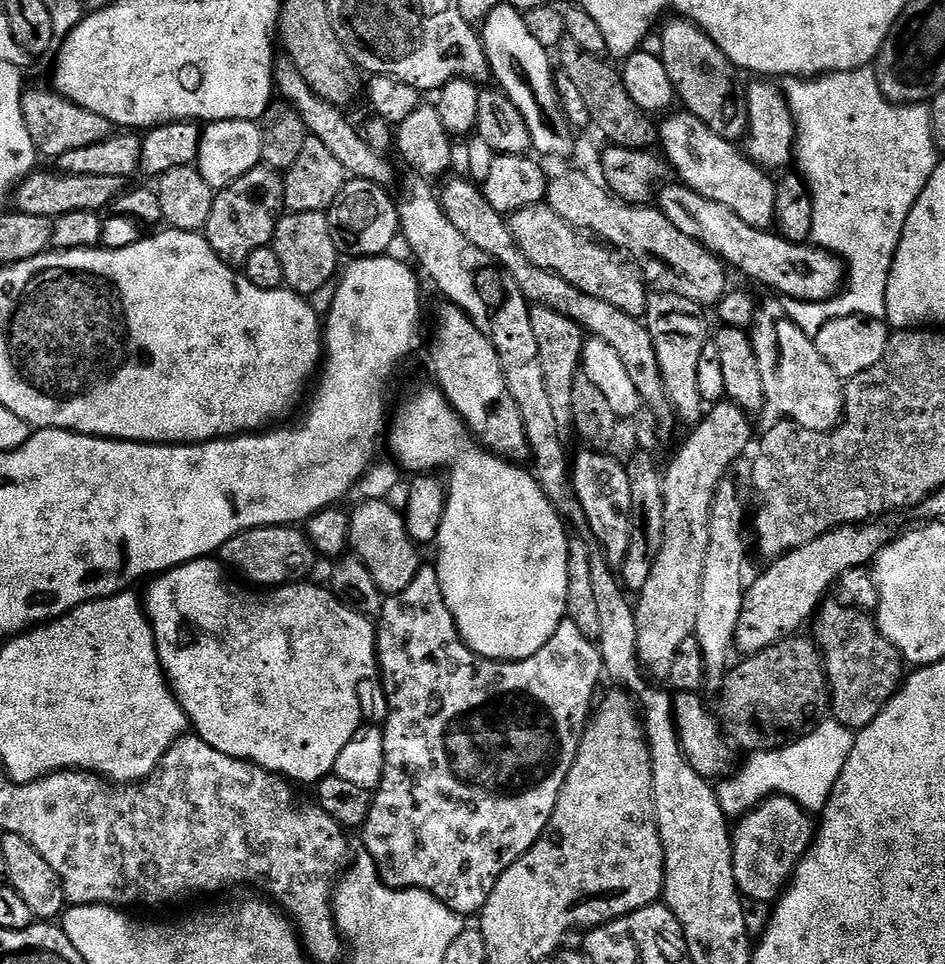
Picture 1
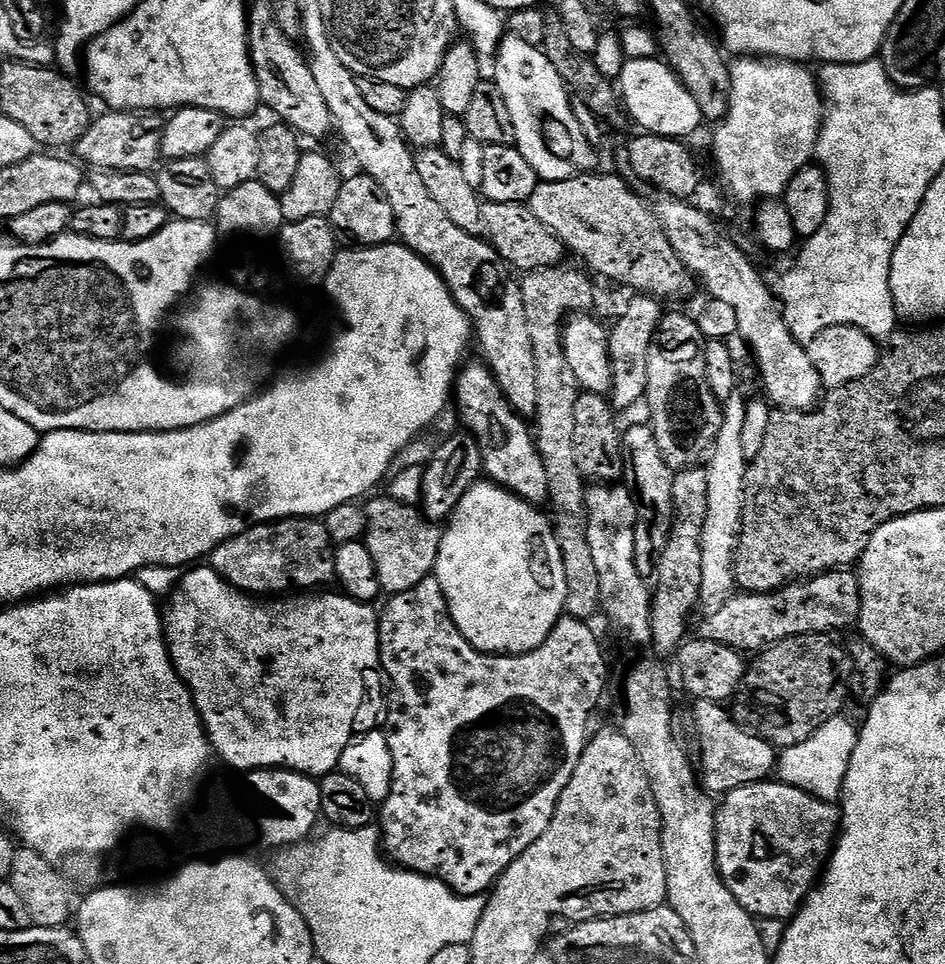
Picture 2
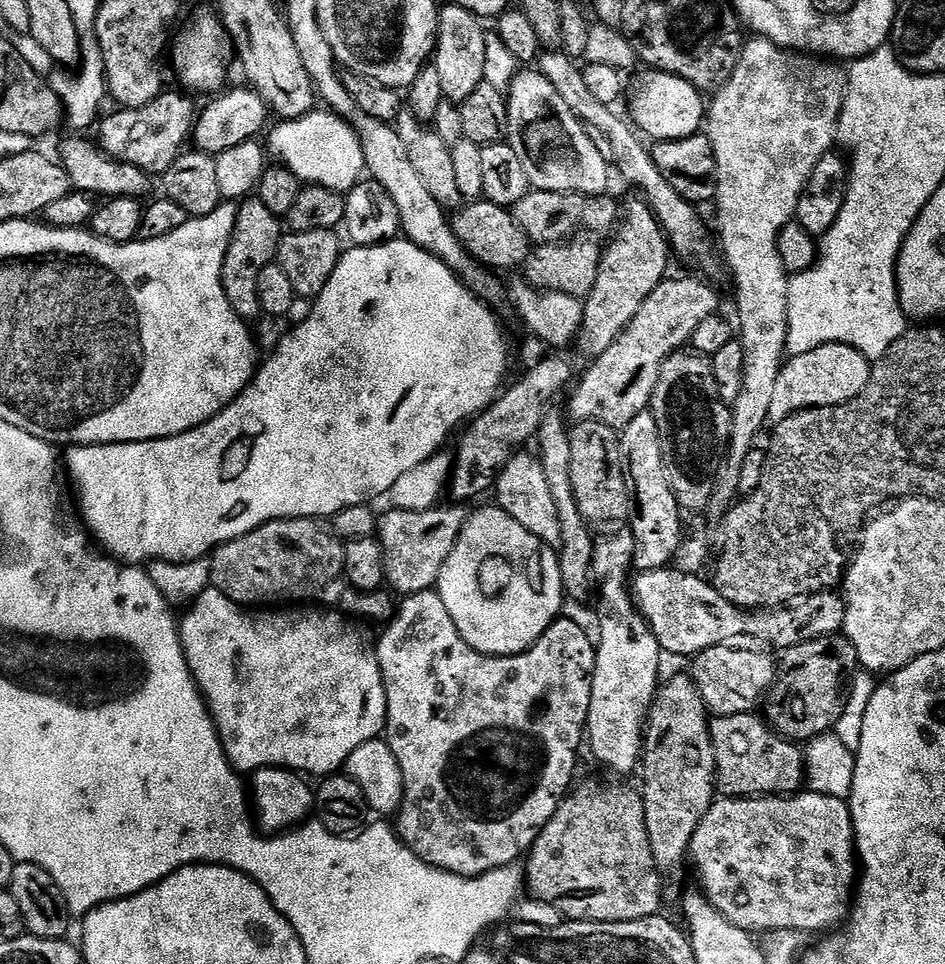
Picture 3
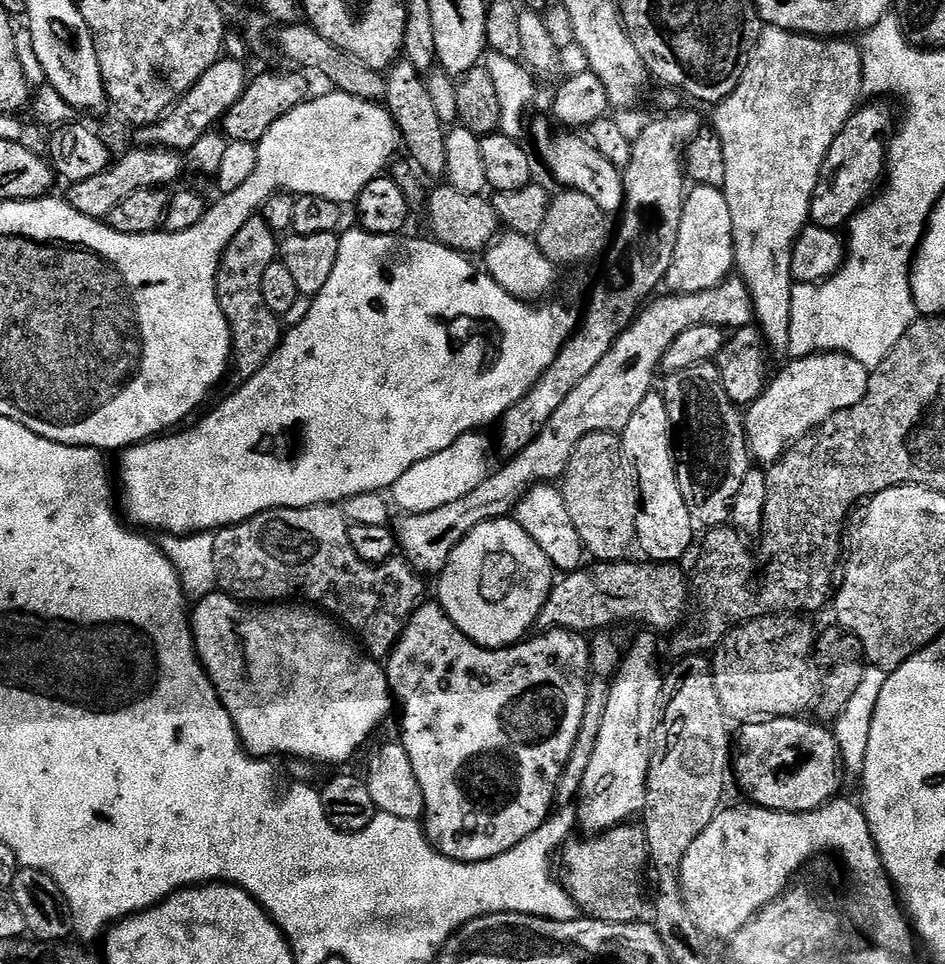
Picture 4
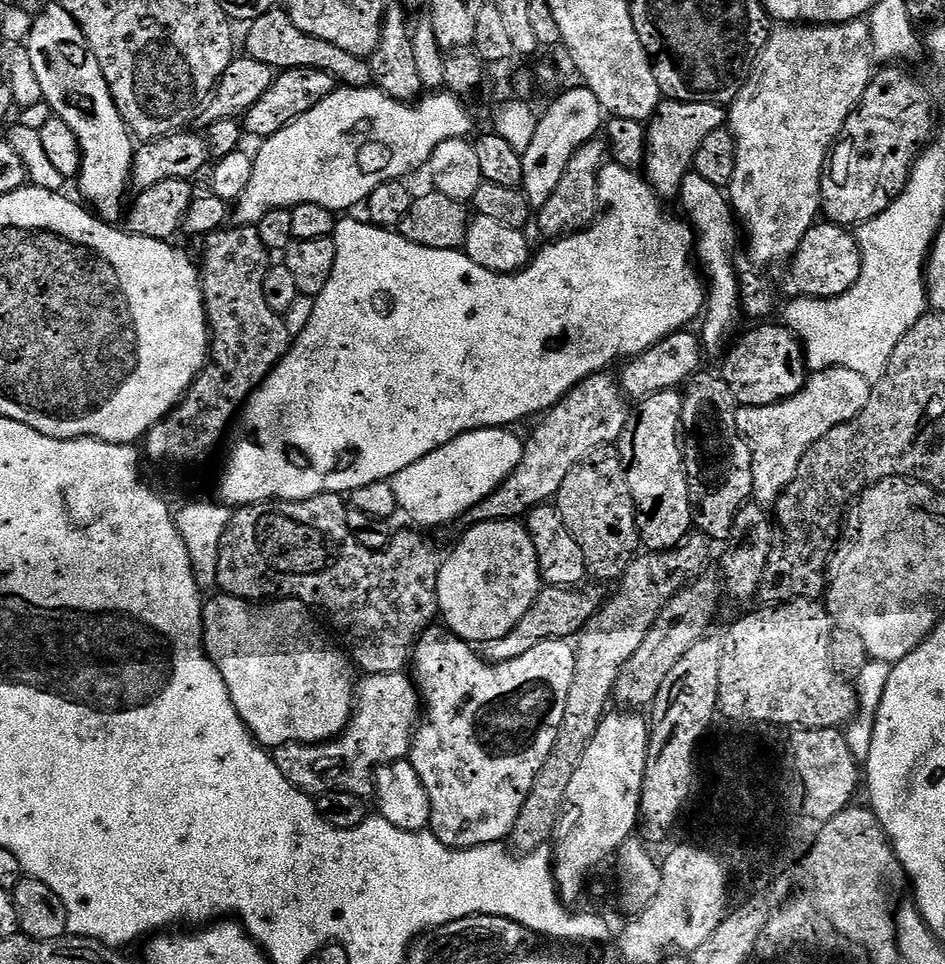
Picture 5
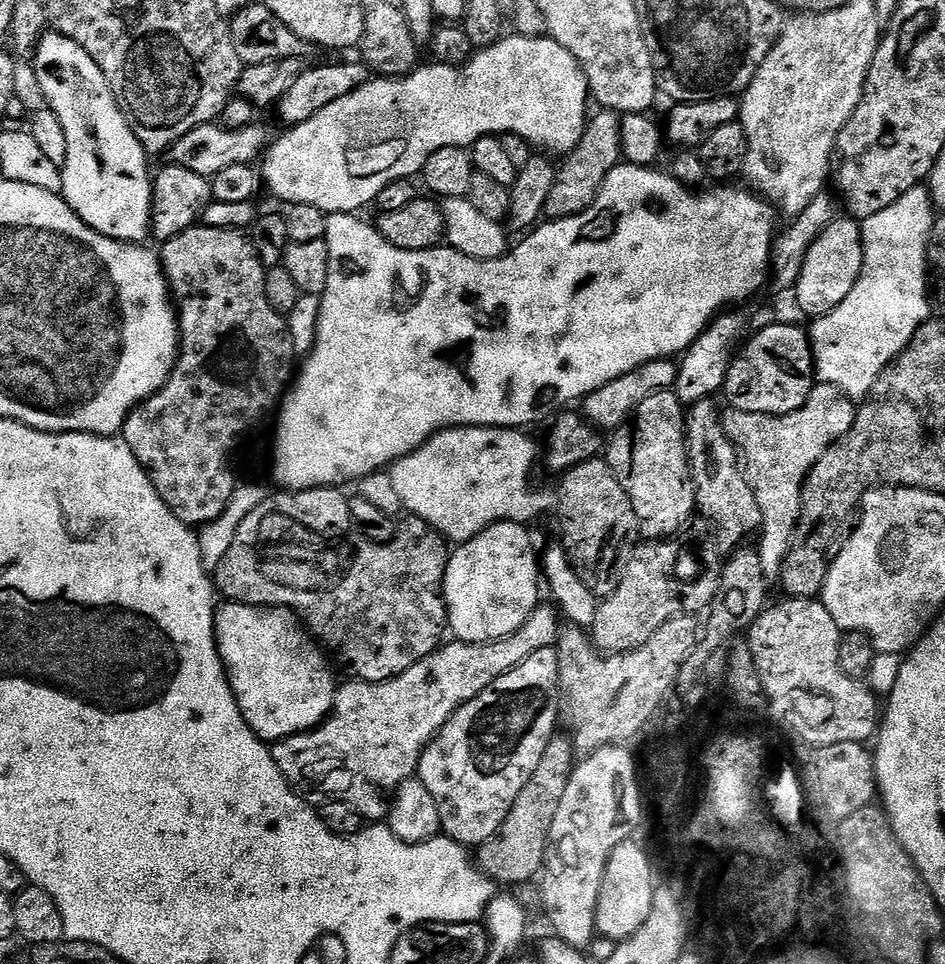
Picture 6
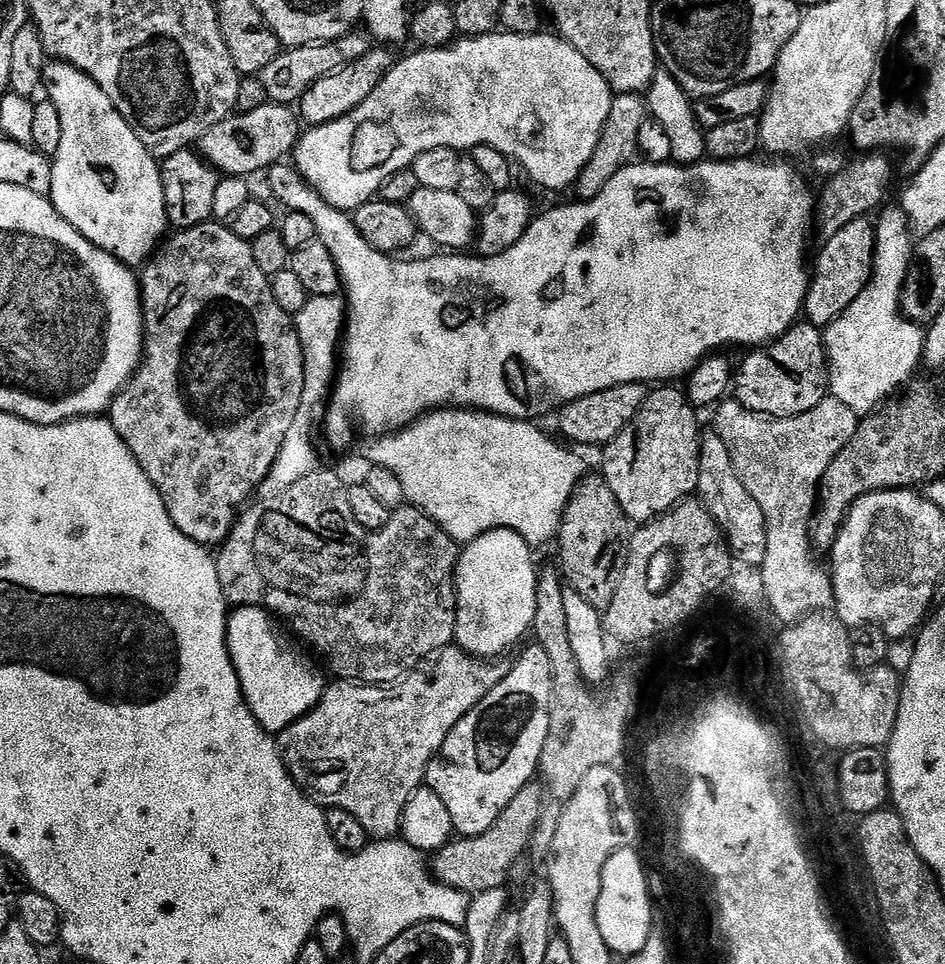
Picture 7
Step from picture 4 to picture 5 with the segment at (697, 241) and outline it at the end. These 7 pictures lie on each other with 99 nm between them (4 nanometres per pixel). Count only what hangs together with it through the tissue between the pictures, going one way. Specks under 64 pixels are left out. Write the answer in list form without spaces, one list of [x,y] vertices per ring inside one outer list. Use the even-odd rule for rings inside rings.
[[[695,170],[682,180],[678,204],[684,207],[683,215],[694,233],[694,256],[702,265],[702,276],[706,281],[706,311],[702,316],[704,329],[698,332],[700,343],[704,345],[705,353],[723,353],[729,343],[728,335],[735,330],[736,323],[742,320],[740,282],[736,272],[738,217],[732,211],[732,202],[725,189],[714,186],[714,182],[706,182],[706,178],[699,176]]]

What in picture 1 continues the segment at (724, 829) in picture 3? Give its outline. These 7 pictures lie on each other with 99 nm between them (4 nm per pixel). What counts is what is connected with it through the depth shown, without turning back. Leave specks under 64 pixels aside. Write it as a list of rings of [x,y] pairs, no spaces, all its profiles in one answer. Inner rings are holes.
[[[770,796],[764,803],[739,817],[732,832],[732,869],[741,897],[771,905],[784,895],[792,873],[814,839],[814,820],[788,796]]]

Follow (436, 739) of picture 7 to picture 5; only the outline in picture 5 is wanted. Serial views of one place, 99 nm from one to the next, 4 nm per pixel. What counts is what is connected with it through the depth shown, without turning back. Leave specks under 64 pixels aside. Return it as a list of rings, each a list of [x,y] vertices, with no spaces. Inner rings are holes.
[[[541,587],[530,610],[526,610],[526,614],[522,614],[518,626],[514,626],[514,630],[510,630],[510,634],[506,634],[502,638],[483,641],[484,659],[494,664],[501,664],[507,660],[522,658],[522,654],[534,650],[534,646],[538,646],[538,642],[568,640],[575,637],[590,622],[598,609],[598,601],[596,602],[590,593],[584,591],[574,588]],[[395,672],[365,675],[363,679],[356,690],[352,716],[340,735],[322,744],[283,744],[271,753],[286,782],[313,798],[322,797],[327,792],[371,797],[376,769],[409,755],[422,712],[422,701],[411,675]]]

